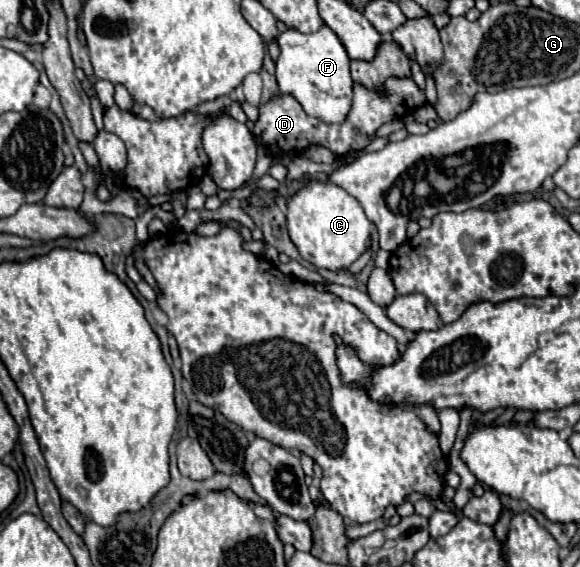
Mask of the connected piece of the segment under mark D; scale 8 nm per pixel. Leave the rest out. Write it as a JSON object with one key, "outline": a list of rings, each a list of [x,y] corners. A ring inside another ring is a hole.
{"outline":[[[388,77],[382,85],[382,91],[370,91],[364,85],[354,83],[352,91],[354,91],[352,107],[346,119],[342,123],[332,123],[332,125],[306,115],[294,97],[276,93],[258,107],[260,115],[258,121],[254,123],[252,133],[272,157],[284,157],[284,155],[300,157],[302,151],[306,151],[308,147],[326,147],[334,153],[334,157],[346,157],[354,151],[366,149],[372,143],[376,131],[384,123],[390,123],[396,117],[402,119],[428,103],[424,89],[420,89],[412,77]]]}

